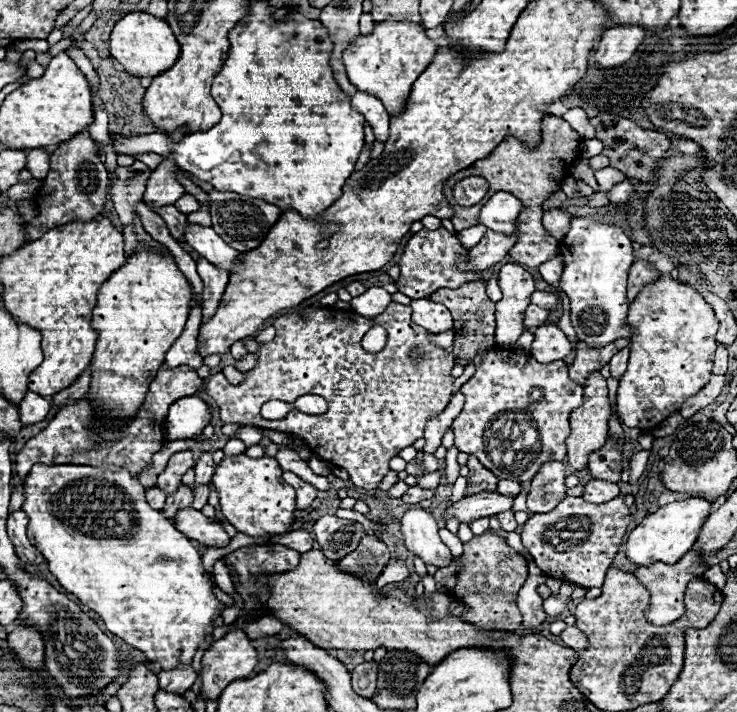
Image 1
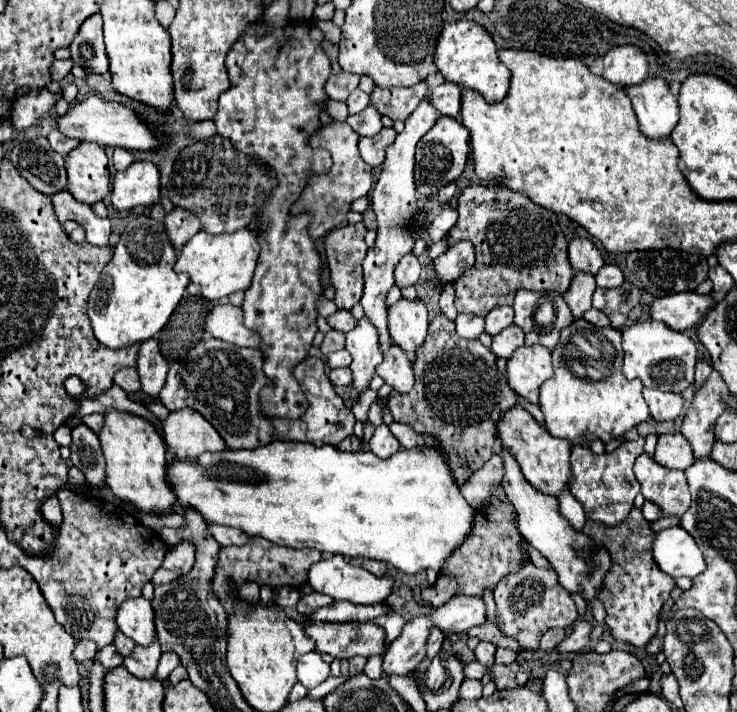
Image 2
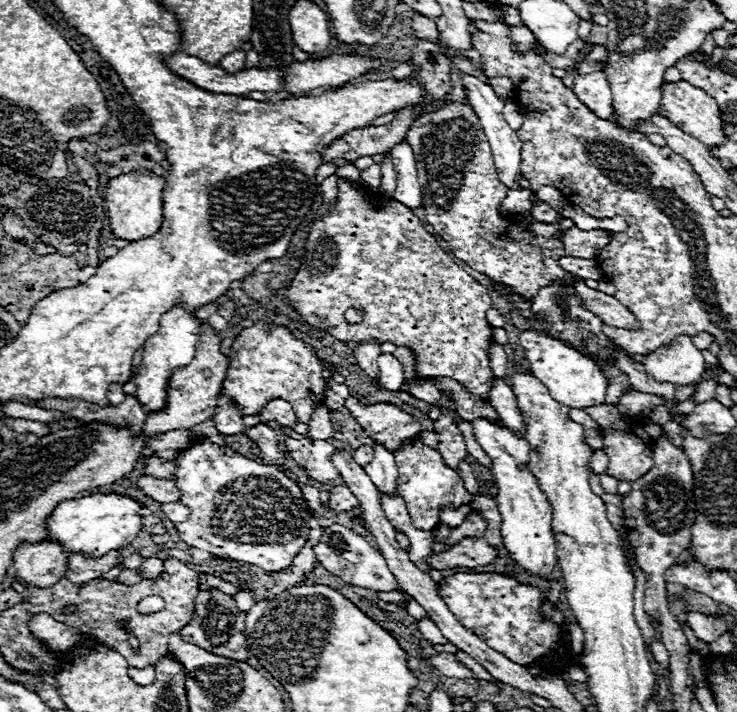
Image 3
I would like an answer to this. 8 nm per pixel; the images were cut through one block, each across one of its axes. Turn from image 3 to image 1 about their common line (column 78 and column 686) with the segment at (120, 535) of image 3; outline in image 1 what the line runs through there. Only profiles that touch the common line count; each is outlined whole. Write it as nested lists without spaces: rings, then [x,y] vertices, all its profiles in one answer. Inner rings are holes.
[[[696,496],[696,498],[670,502],[662,506],[658,512],[648,514],[628,536],[628,542],[626,542],[628,558],[638,566],[648,566],[654,562],[676,564],[696,542],[696,536],[700,534],[700,528],[708,518],[710,510],[712,510],[712,502]]]

